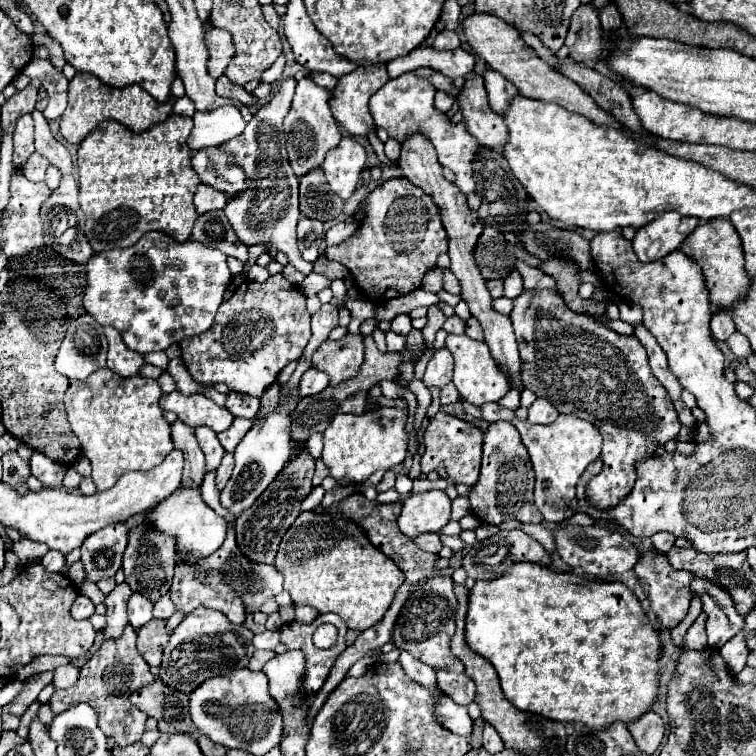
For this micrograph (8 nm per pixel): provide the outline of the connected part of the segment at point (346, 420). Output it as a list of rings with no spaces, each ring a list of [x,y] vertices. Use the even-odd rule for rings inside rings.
[[[389,408],[373,414],[339,414],[331,420],[327,430],[323,432],[323,452],[321,460],[325,462],[329,476],[335,480],[351,480],[355,484],[365,482],[375,470],[389,470],[395,464],[403,462],[407,452],[405,442],[405,412],[397,408]]]

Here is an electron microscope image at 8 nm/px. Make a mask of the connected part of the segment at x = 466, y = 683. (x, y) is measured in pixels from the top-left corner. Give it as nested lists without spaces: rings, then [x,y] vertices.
[[[435,668],[435,676],[437,676],[437,684],[443,692],[447,692],[447,696],[461,704],[467,706],[473,702],[475,698],[475,682],[467,676],[467,674],[453,674],[449,670],[439,670]]]

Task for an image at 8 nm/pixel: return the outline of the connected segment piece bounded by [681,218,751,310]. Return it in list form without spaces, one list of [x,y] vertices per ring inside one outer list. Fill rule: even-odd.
[[[715,218],[715,220],[701,222],[687,236],[687,240],[681,244],[681,250],[687,256],[695,258],[697,264],[701,266],[703,276],[705,276],[705,284],[707,284],[707,290],[709,290],[711,306],[729,310],[731,304],[739,296],[743,296],[743,292],[747,292],[747,282],[751,282],[751,278],[745,272],[741,240],[739,240],[739,234],[735,232],[735,226],[727,218]]]

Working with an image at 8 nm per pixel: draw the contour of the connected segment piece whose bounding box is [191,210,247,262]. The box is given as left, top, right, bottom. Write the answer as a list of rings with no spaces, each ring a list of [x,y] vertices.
[[[211,210],[201,214],[193,224],[191,240],[207,244],[209,248],[217,248],[225,256],[233,256],[241,262],[247,262],[247,248],[239,244],[223,210]]]

